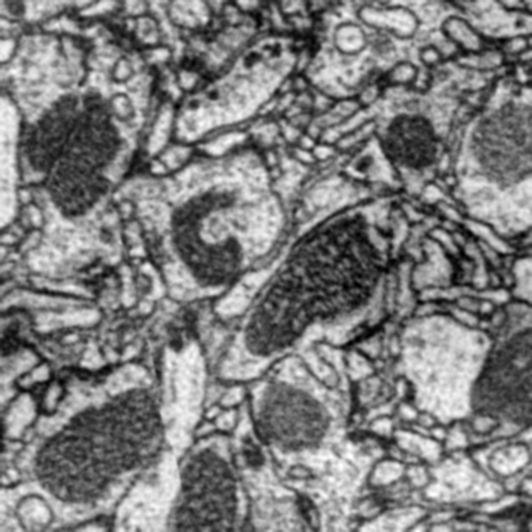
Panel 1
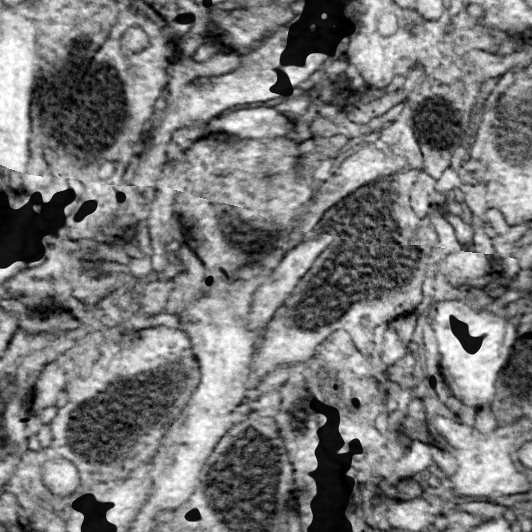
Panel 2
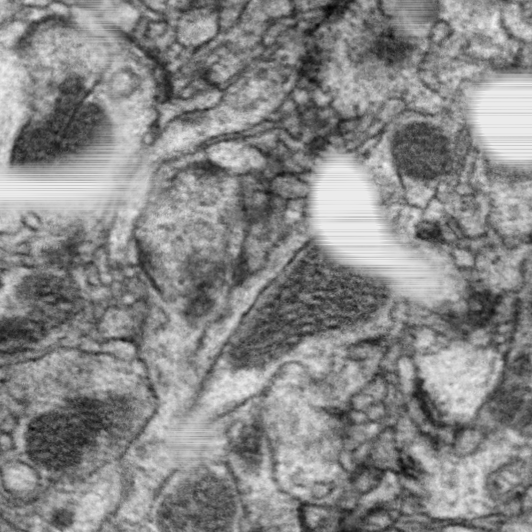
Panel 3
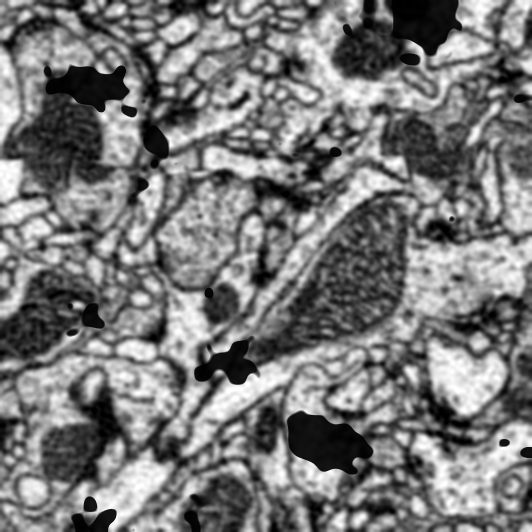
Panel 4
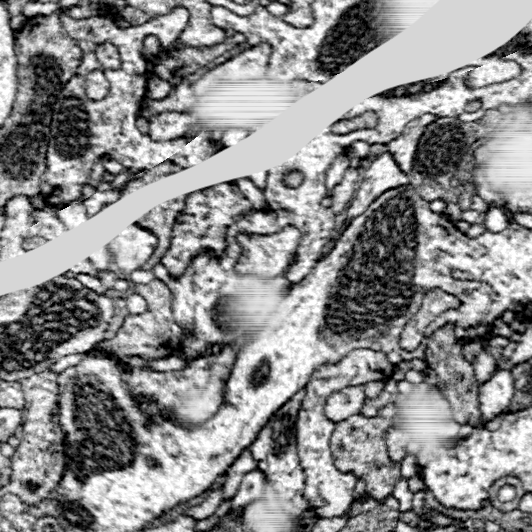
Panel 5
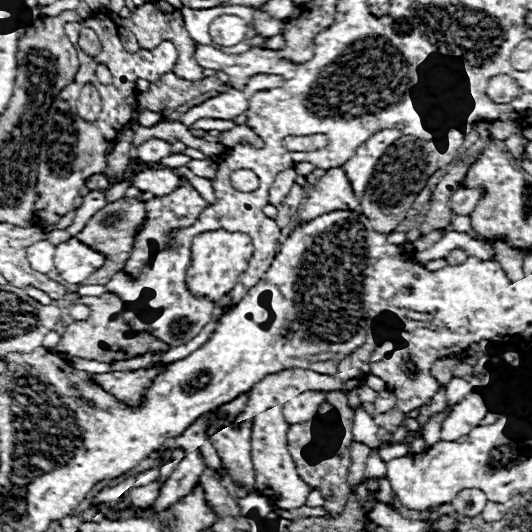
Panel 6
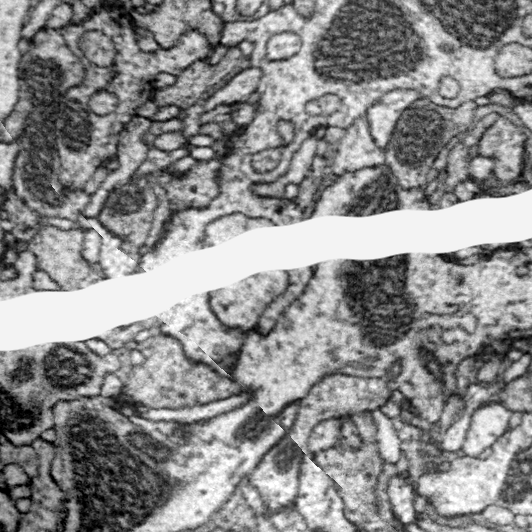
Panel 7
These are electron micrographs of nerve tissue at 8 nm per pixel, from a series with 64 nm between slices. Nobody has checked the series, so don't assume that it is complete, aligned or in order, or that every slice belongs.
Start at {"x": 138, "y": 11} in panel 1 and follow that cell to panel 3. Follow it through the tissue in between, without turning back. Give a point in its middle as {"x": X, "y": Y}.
{"x": 149, "y": 16}

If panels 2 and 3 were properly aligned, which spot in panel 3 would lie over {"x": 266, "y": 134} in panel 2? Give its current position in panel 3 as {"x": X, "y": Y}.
{"x": 243, "y": 166}

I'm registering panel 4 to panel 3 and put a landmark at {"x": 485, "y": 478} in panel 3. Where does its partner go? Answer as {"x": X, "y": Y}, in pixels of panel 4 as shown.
{"x": 495, "y": 476}

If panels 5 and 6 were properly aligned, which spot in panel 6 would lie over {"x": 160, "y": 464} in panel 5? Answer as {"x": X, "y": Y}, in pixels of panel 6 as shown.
{"x": 91, "y": 453}

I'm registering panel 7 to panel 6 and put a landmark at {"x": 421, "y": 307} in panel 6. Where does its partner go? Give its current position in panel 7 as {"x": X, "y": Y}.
{"x": 457, "y": 297}

